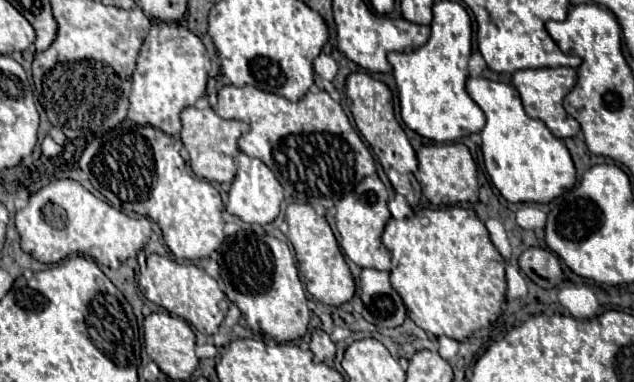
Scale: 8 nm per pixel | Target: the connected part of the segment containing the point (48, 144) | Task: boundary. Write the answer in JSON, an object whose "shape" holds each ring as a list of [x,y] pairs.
{"shape":[[[45,136],[45,140],[41,142],[41,152],[43,152],[47,158],[53,158],[53,156],[57,156],[57,154],[61,152],[61,146],[55,144],[51,136]]]}

